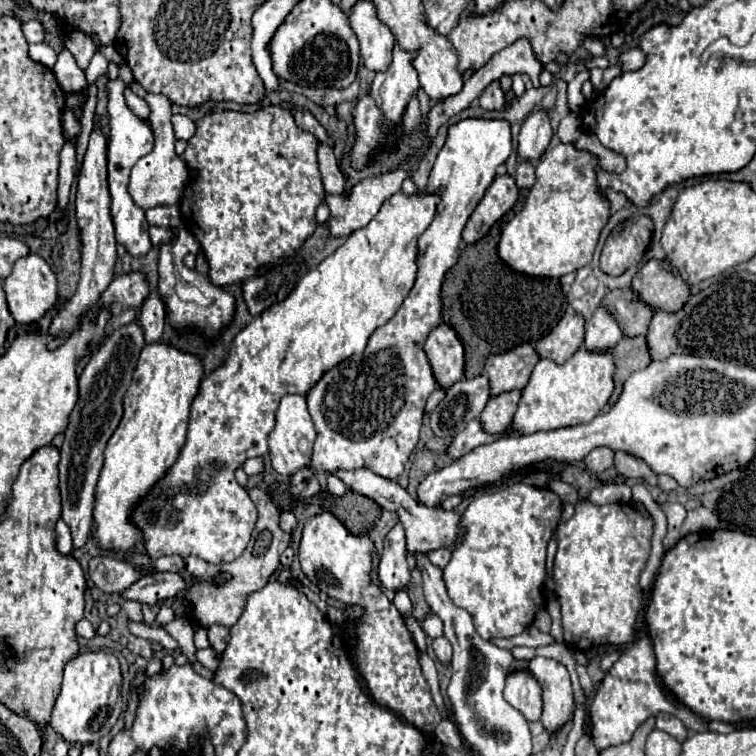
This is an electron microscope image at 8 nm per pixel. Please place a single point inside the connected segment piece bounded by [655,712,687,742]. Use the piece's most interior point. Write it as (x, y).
(668, 723)

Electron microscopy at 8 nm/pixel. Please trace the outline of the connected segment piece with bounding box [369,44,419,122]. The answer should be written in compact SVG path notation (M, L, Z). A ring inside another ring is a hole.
M399 44L393 48L393 62L387 72L379 72L369 86L369 94L377 108L391 122L399 122L411 96L419 90L417 72L411 66L411 52L405 52Z

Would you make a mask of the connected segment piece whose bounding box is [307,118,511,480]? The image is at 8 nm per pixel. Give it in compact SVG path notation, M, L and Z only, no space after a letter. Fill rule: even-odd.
M465 118L449 126L447 138L443 148L437 154L435 166L429 176L429 192L441 194L441 202L437 204L437 214L429 228L419 238L419 270L413 290L407 294L401 308L395 312L395 316L379 326L369 342L365 352L355 354L335 368L327 370L321 380L309 390L307 400L311 398L309 410L315 424L317 440L313 446L313 456L309 466L317 472L335 472L335 470L359 470L369 468L371 472L395 480L399 474L403 474L403 468L409 460L409 454L417 446L419 430L421 430L421 418L425 412L425 400L437 388L437 380L433 376L431 364L423 352L423 344L429 336L429 330L435 328L441 322L441 282L445 272L457 264L457 258L461 254L461 232L473 214L475 206L483 198L485 190L491 186L495 178L497 166L501 166L511 154L511 124L507 120L485 120L485 118Z

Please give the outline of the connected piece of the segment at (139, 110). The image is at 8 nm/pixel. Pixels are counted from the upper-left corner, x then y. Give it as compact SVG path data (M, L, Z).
M129 86L125 88L125 102L127 102L127 106L139 116L139 118L143 118L143 120L147 120L149 118L149 104L145 104L145 100L143 98L139 98L137 94L133 94L131 90L129 90Z

